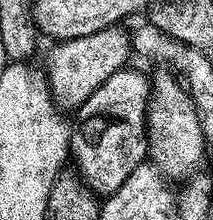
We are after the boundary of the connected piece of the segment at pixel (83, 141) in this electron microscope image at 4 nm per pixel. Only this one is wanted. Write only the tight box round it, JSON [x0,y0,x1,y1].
[70,65,153,197]

